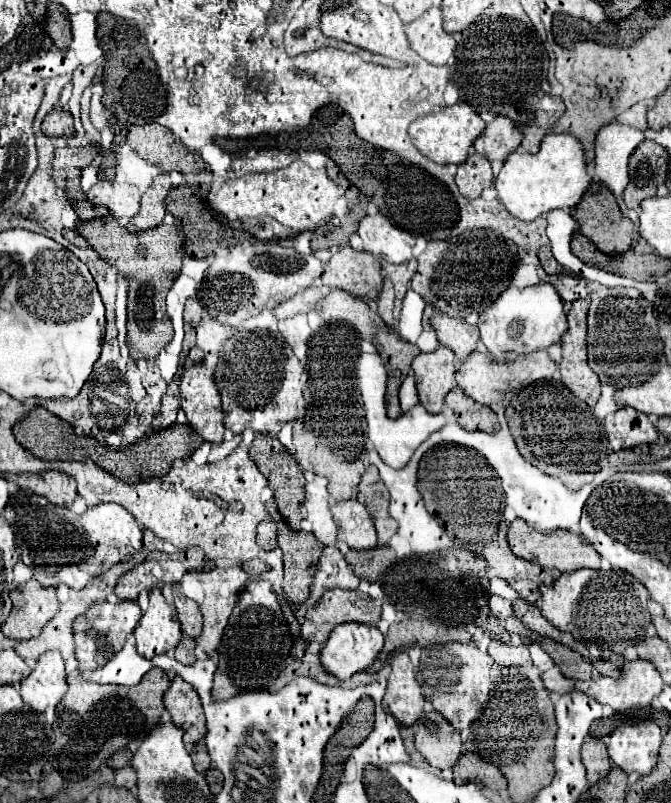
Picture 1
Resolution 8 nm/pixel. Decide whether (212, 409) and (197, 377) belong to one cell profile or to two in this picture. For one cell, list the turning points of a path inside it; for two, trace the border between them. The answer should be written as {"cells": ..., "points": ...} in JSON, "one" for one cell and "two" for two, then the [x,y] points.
{"cells":"one","points":[[208,392]]}

